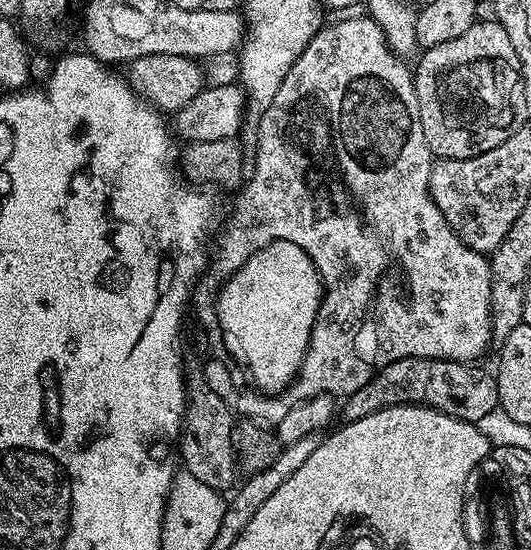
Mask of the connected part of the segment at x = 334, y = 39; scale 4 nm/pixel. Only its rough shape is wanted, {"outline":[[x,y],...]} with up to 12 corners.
{"outline":[[328,22],[259,116],[207,269],[323,279],[275,425],[405,357],[479,361],[491,264],[429,193],[415,77]]}

